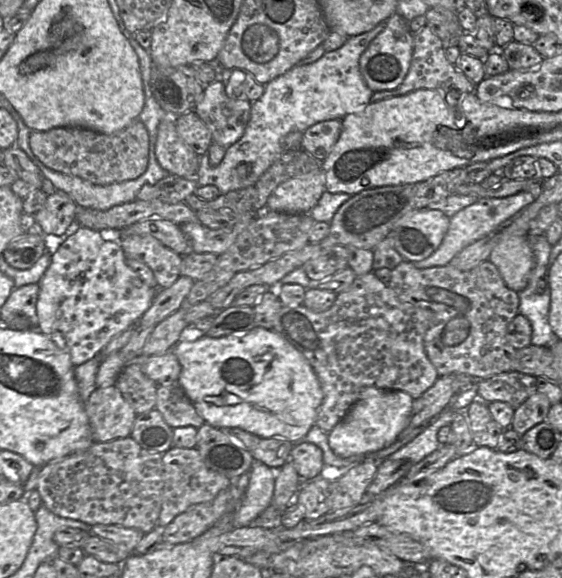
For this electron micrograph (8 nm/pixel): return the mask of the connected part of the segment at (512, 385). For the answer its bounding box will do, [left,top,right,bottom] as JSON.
[477,372,537,409]

